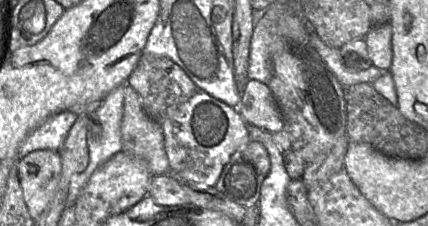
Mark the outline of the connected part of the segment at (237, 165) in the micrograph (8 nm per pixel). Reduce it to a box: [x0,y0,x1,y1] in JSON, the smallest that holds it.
[213,141,271,208]

